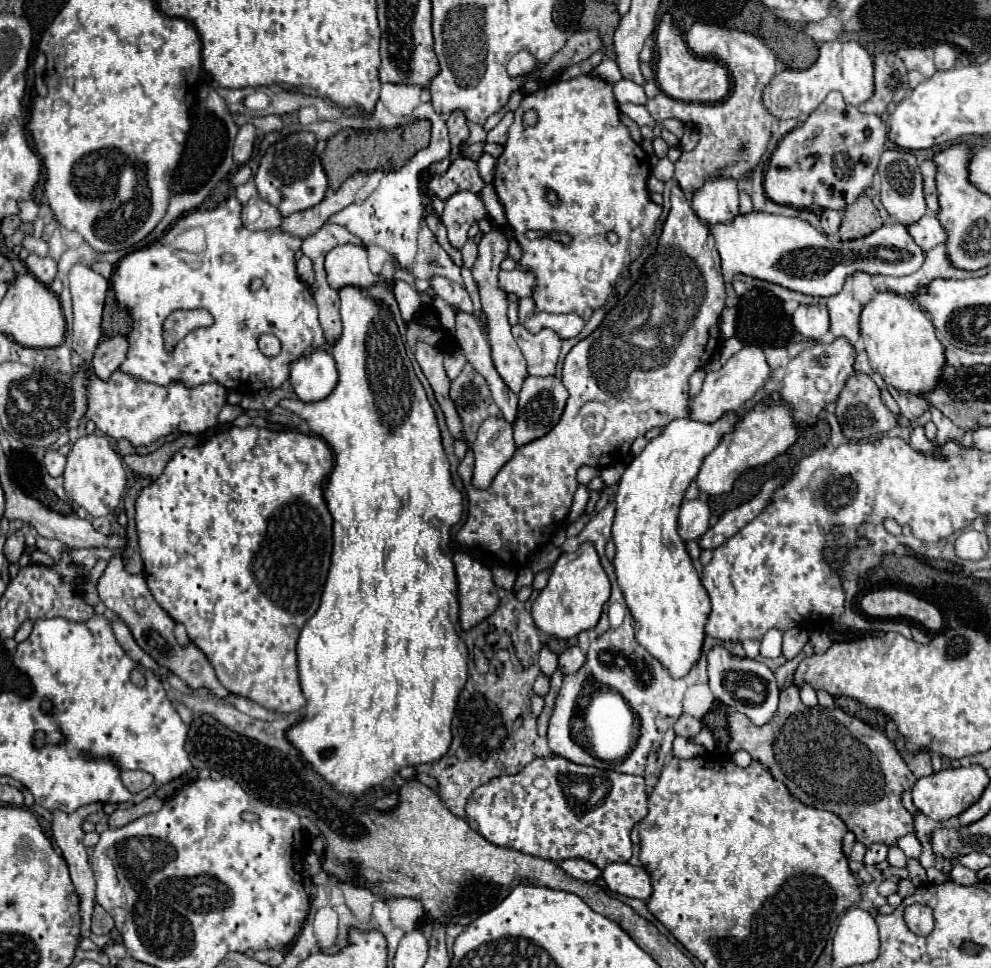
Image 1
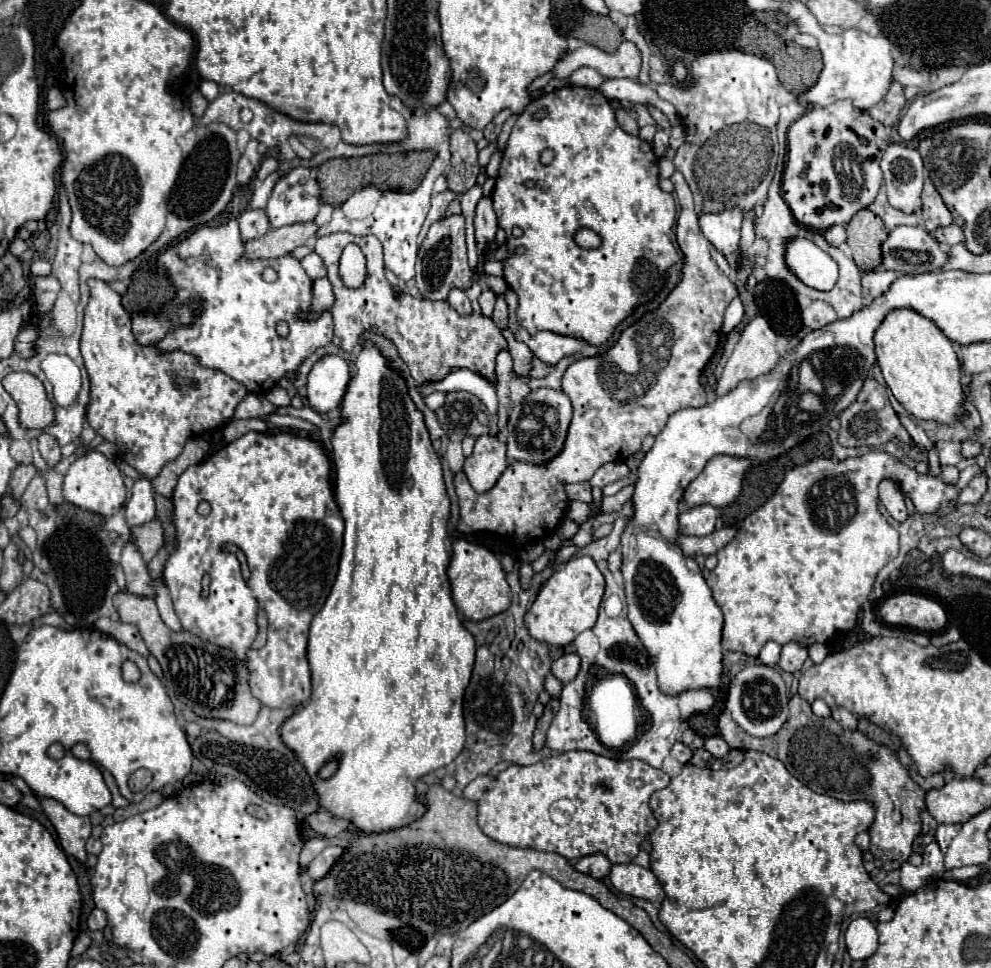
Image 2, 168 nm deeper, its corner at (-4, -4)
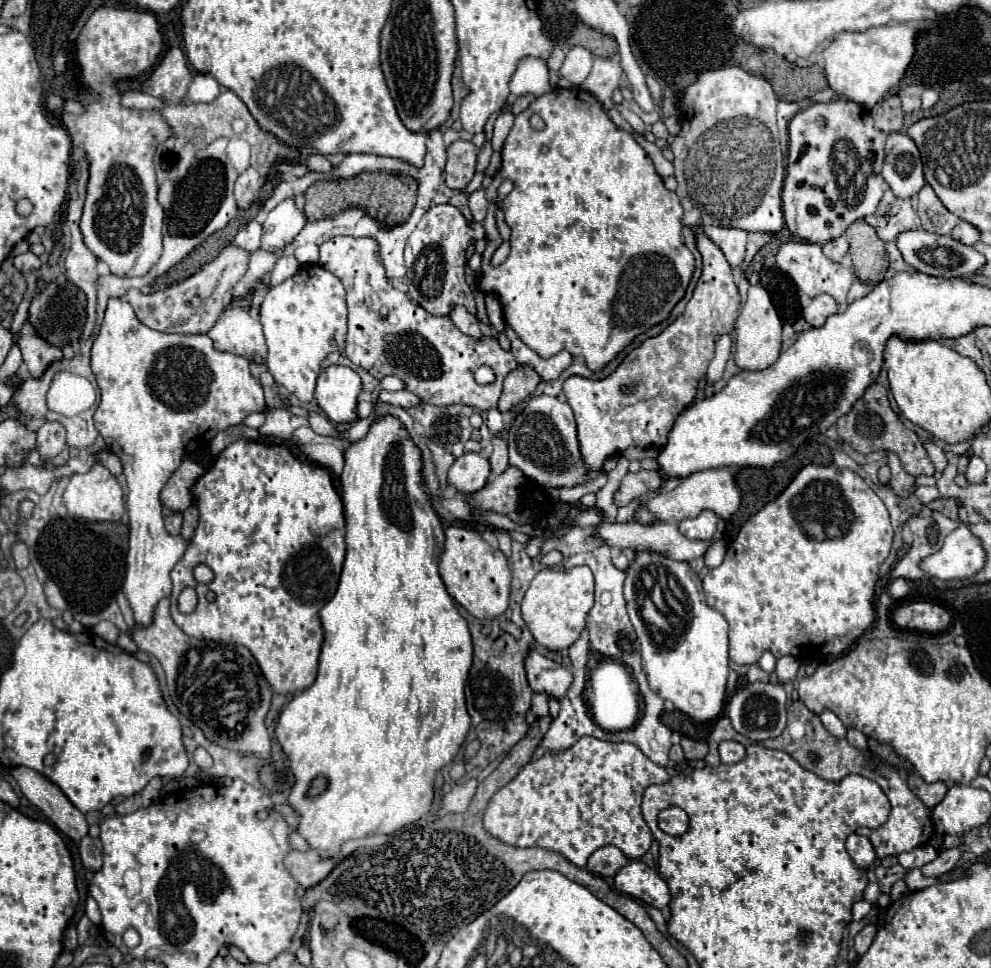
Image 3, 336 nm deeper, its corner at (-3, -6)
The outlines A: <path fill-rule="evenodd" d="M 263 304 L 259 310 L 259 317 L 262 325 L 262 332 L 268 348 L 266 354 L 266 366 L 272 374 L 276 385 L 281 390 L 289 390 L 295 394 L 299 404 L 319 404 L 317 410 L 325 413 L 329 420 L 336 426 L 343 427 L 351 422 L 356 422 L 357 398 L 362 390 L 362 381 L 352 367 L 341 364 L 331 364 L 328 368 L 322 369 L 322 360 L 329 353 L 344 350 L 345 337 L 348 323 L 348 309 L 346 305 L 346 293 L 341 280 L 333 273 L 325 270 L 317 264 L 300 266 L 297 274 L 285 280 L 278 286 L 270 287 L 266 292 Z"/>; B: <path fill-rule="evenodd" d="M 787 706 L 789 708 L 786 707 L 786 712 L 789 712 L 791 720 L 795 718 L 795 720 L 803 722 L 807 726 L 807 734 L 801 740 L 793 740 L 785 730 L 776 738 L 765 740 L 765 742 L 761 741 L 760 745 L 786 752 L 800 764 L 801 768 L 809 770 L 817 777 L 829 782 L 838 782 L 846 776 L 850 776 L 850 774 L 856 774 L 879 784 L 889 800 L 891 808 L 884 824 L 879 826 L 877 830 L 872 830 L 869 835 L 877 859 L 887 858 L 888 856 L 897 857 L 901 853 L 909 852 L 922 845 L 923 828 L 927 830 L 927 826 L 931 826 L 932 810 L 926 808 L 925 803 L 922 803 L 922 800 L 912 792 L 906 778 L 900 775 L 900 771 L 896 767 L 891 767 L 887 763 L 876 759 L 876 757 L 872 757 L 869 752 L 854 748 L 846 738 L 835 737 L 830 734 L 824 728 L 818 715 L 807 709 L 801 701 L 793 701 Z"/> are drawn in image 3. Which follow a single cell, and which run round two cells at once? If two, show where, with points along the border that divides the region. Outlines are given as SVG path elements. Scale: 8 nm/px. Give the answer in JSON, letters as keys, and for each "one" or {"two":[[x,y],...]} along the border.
{"A":{"two":[[321,368],[315,381],[314,401]]},"B":"one"}

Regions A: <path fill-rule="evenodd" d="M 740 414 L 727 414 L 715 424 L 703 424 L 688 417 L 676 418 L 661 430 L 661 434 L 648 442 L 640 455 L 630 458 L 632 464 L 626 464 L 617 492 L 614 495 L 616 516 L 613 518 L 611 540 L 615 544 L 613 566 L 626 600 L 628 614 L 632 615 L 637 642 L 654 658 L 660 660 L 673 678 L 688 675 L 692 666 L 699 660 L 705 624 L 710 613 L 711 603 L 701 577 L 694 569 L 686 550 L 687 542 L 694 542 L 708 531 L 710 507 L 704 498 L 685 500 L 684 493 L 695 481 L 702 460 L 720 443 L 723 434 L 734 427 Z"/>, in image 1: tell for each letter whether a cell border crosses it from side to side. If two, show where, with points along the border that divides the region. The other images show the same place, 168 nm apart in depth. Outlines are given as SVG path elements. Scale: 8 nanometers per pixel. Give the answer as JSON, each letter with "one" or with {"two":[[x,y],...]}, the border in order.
{"A":{"two":[[684,499],[679,505],[676,520],[677,533],[684,543]]}}

